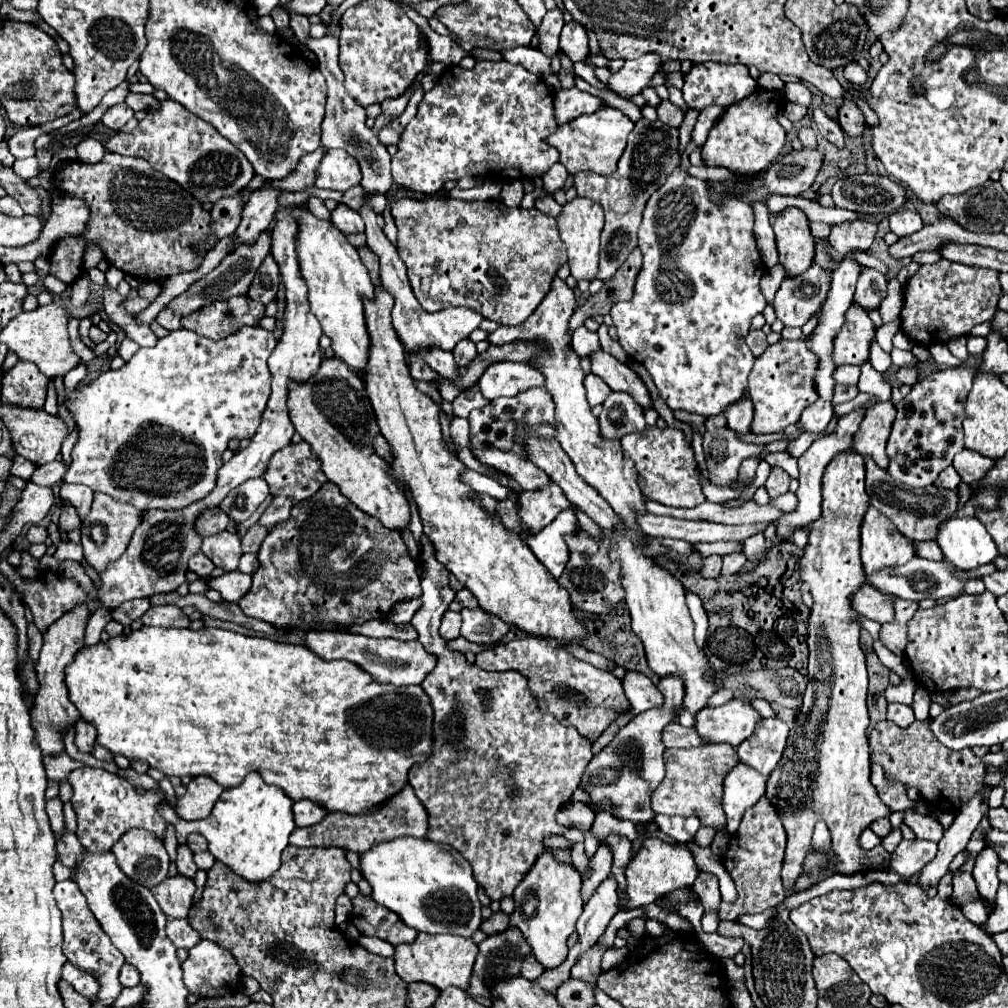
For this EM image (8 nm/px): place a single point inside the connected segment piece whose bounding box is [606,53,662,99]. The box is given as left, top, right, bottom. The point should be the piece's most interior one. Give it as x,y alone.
636,74

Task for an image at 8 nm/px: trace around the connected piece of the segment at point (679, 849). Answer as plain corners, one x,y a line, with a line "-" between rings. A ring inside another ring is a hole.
646,839
640,851
632,857
626,867
626,891
618,893
620,909
638,909
654,903
660,895
676,891
680,887
690,887
698,877
698,867
694,863
692,853
686,845
668,845
660,839

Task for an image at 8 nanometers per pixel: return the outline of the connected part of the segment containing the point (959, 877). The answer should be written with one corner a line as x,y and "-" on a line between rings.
956,873
952,885
954,885
954,893
952,893
950,901
954,901
954,905
964,905
968,901
982,901
978,897
978,889
976,889
974,877
970,873

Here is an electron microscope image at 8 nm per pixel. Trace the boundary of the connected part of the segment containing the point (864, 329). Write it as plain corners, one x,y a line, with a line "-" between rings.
852,305
846,313
846,325
834,339
834,363
836,365
864,365
868,361
870,345
876,337
876,327
868,313
862,313
858,305

